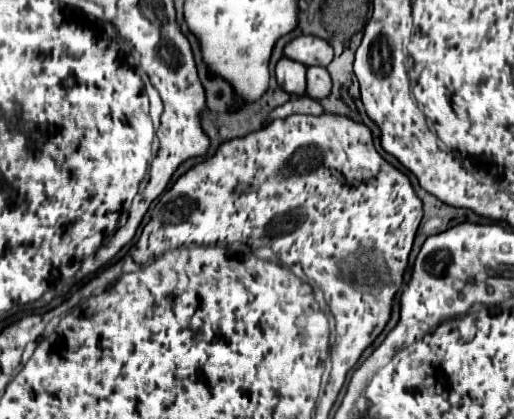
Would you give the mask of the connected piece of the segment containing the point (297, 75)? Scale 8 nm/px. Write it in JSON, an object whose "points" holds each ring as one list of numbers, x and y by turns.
{"points":[[281,58,275,66,275,76,277,76,277,84,289,92,289,94,297,94,303,96,305,94,305,84,307,84,307,68,301,62,289,60,289,58]]}

